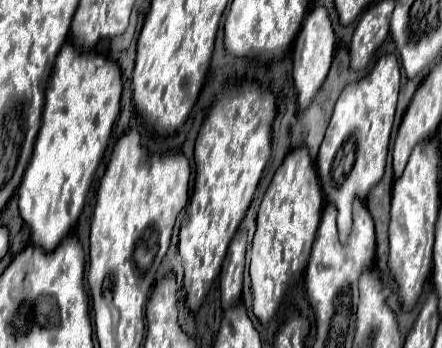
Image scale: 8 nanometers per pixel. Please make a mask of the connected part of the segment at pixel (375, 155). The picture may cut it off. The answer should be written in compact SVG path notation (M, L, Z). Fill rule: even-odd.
M393 54L381 56L371 72L359 82L347 84L335 104L329 128L317 156L317 170L321 178L323 194L339 210L337 228L339 240L347 242L351 230L351 204L353 200L365 200L369 190L381 180L387 160L389 136L395 118L397 94L399 94L399 62Z

